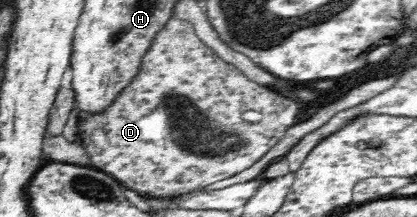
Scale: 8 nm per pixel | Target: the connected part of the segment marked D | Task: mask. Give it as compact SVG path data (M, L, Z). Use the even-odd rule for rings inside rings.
M170 18L164 28L154 36L150 50L144 54L142 64L138 74L132 78L132 82L116 96L116 100L102 112L81 112L79 116L79 127L76 132L76 142L86 149L86 155L90 159L91 166L112 175L119 183L126 186L130 190L135 190L142 196L149 198L169 198L188 195L189 193L200 191L204 186L214 184L218 180L236 176L242 170L250 168L254 162L258 162L282 136L290 126L296 123L300 108L294 100L280 96L278 92L268 90L266 86L254 84L252 80L248 80L243 72L238 68L234 68L232 64L224 62L200 37L195 33L195 28L190 22Z

